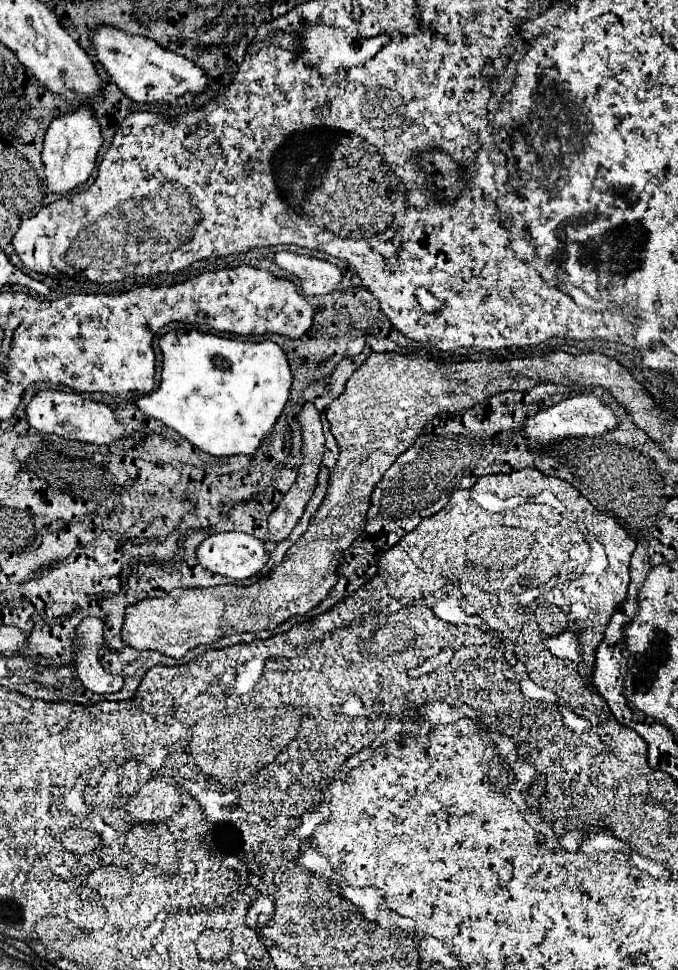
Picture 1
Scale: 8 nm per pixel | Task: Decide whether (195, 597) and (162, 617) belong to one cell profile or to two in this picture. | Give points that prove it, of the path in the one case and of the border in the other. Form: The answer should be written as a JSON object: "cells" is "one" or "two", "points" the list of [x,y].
{"cells":"one","points":[[180,609]]}

